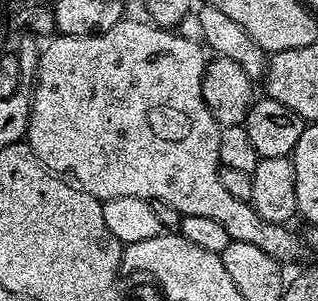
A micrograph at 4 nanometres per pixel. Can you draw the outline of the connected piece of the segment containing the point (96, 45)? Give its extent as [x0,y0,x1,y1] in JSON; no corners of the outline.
[26,17,302,261]

